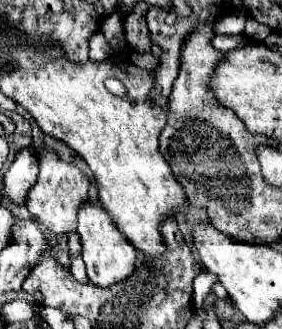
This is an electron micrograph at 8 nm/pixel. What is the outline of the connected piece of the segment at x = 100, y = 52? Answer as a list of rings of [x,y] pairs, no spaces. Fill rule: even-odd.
[[[96,32],[96,36],[90,40],[90,60],[106,60],[108,56],[112,56],[110,44],[102,32]]]

